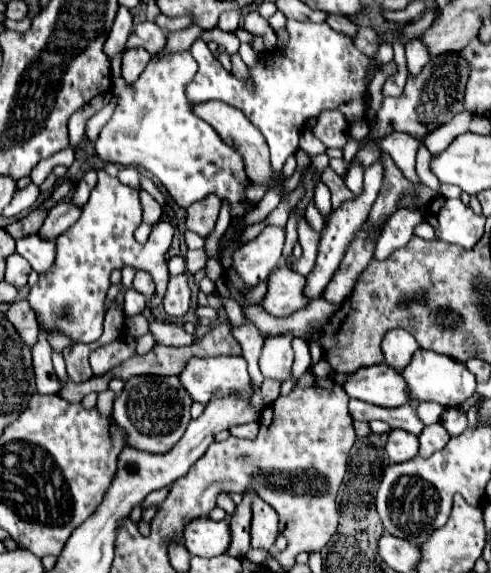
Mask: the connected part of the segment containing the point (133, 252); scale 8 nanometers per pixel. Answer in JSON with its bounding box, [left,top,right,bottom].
[27,168,175,342]

